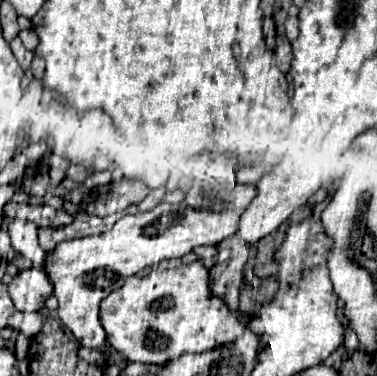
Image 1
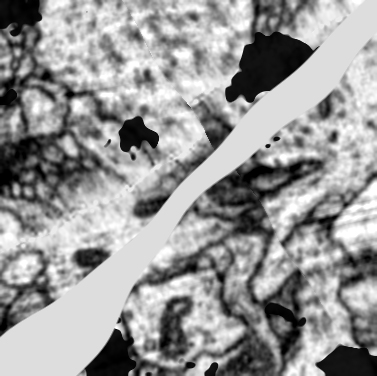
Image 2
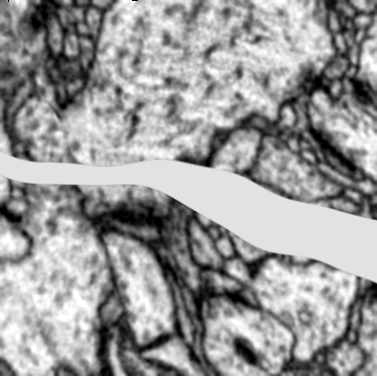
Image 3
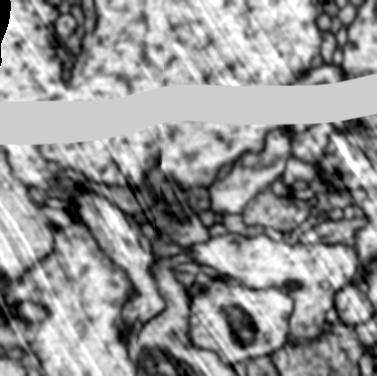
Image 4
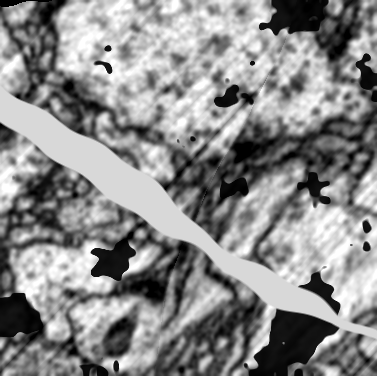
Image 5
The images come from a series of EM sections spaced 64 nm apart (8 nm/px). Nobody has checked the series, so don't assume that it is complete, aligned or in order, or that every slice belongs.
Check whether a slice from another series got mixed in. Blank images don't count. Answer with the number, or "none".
none

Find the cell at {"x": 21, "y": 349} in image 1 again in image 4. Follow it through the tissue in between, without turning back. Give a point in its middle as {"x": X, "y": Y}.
{"x": 366, "y": 368}

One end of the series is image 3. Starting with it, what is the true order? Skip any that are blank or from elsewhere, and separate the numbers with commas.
3, 5, 4, 2, 1

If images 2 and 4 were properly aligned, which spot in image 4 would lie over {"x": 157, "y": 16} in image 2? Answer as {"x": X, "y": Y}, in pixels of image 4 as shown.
{"x": 180, "y": 39}

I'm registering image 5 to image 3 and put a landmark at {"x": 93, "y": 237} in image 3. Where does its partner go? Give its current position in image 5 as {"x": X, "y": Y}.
{"x": 288, "y": 211}

